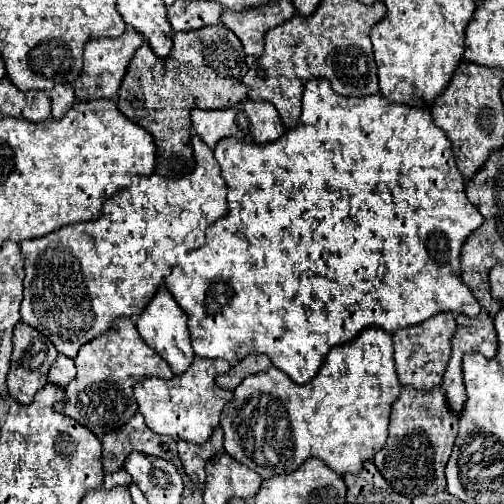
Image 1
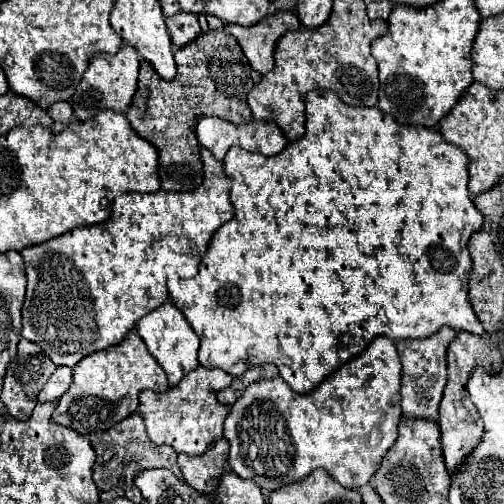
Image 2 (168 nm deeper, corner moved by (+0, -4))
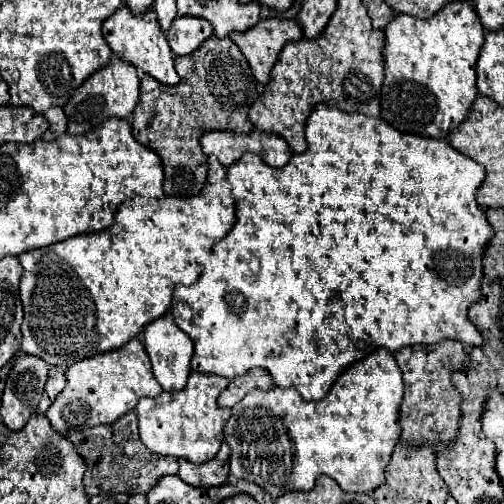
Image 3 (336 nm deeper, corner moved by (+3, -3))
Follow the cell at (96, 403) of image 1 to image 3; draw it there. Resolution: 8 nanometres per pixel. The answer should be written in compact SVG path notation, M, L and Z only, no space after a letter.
M131 339L119 347L119 351L107 351L103 355L69 365L65 377L67 387L47 409L47 419L57 433L79 431L95 425L111 425L125 413L133 411L141 397L155 397L163 391L151 371L149 355L139 339Z

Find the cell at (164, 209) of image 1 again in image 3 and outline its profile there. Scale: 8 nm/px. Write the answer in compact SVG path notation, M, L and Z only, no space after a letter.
M215 155L209 157L209 177L207 177L207 183L205 187L201 189L201 193L193 199L171 199L171 197L163 197L163 199L143 199L143 197L133 197L133 199L127 199L125 203L119 205L117 209L117 215L115 215L117 223L105 231L99 231L99 233L87 233L87 235L77 235L77 237L71 237L63 243L55 243L51 247L43 247L43 249L35 249L35 251L27 251L23 255L19 255L19 263L23 267L23 277L21 277L21 303L23 303L23 309L25 309L25 319L23 319L23 325L21 325L21 331L23 331L23 343L21 343L21 351L27 353L27 355L35 355L39 359L43 359L45 363L49 365L61 365L61 367L69 367L71 363L77 363L81 359L87 359L87 357L93 357L93 355L99 355L99 353L107 353L107 351L113 351L113 349L119 349L123 347L129 339L137 337L151 321L163 317L169 307L173 305L173 293L175 293L175 287L177 285L183 285L183 287L191 287L199 275L201 275L201 267L205 263L205 259L209 257L213 245L217 241L221 241L235 225L237 217L235 217L235 203L233 203L233 195L231 195L231 187L227 183L227 173L225 173L225 167L219 163L219 159L215 159Z

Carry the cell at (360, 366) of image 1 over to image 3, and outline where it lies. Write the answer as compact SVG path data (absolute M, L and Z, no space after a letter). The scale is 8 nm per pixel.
M377 349L365 359L349 365L335 381L329 395L321 401L303 401L295 389L251 391L239 405L231 409L231 419L225 425L225 441L231 447L231 473L237 479L251 481L263 487L271 497L281 497L289 491L309 491L319 475L327 475L351 493L371 493L383 483L385 467L393 447L399 441L399 405L403 399L403 379L397 361L389 351Z

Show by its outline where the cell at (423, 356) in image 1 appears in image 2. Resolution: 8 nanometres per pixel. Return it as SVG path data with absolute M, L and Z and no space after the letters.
M442 328L438 336L430 340L400 340L398 356L402 362L402 414L408 418L430 418L438 420L438 404L442 400L442 390L446 386L446 348L454 340L456 332L452 328Z

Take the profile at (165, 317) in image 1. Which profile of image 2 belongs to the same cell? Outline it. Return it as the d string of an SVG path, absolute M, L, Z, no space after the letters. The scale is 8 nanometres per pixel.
M166 300L166 304L158 306L154 312L146 314L142 320L138 320L136 332L140 334L146 348L152 352L152 356L158 360L158 364L164 368L170 386L178 384L188 372L198 368L196 354L200 348L200 338L192 332L190 324L182 316L182 312L170 300Z

